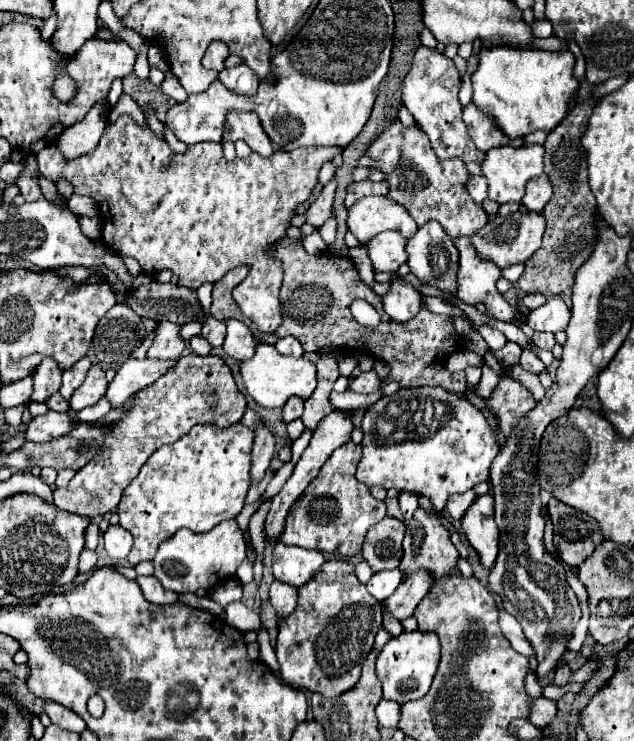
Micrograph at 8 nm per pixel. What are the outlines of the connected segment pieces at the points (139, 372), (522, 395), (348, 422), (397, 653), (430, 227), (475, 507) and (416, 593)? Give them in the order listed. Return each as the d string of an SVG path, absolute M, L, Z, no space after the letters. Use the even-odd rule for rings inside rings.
M129 358L121 364L115 378L109 382L105 398L111 402L111 408L125 406L129 398L133 398L141 388L153 384L159 376L163 376L175 362L163 360L137 360Z
M507 370L499 376L499 384L493 388L491 396L485 398L485 406L497 418L499 432L509 438L519 424L519 420L537 406L533 394L517 380L513 380Z
M337 408L337 410L329 412L329 414L317 424L309 446L305 448L305 452L301 454L299 462L297 462L295 468L293 468L291 478L285 482L285 486L281 488L281 492L273 498L273 504L271 504L269 514L267 514L267 520L265 520L265 534L267 534L269 538L279 538L279 532L283 530L283 520L285 520L285 516L287 516L291 504L303 494L303 490L307 488L307 484L317 476L319 468L327 462L327 458L331 456L331 452L351 440L351 432L353 432L353 410L339 410L339 408Z
M403 632L397 638L391 638L383 650L377 656L377 678L383 684L383 698L395 700L395 702L409 702L419 698L419 694L427 694L431 688L431 682L437 674L441 662L441 644L439 638L435 638L429 632Z
M425 224L417 230L417 234L407 242L407 264L411 268L411 272L427 286L435 286L441 292L445 292L451 300L447 300L449 306L455 306L455 298L457 298L457 272L459 272L459 250L455 248L455 244L449 240L449 236L445 234L445 230L441 228L441 224Z
M477 496L471 508L461 518L461 528L469 540L469 544L481 556L485 568L491 568L497 556L499 544L499 528L493 516L493 496Z
M415 572L399 584L399 588L383 602L385 610L395 616L399 622L413 616L417 604L431 588L431 576L427 572Z

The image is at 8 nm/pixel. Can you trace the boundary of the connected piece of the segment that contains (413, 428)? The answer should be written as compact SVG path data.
M399 388L393 396L379 398L363 416L363 458L357 466L355 478L365 486L397 488L401 492L423 494L431 498L439 512L445 510L445 502L451 494L467 492L475 484L489 478L489 468L499 448L495 444L491 426L479 408L475 408L465 396L447 392L443 388Z

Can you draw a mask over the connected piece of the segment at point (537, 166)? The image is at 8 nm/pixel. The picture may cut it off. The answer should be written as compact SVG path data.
M531 144L531 146L499 146L491 152L487 152L487 158L483 162L483 176L489 184L489 198L505 204L505 202L521 202L525 194L525 184L531 178L537 178L543 174L543 146Z

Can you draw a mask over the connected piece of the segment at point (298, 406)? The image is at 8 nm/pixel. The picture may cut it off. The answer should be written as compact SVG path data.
M291 396L283 406L283 420L291 422L295 418L301 418L301 414L303 414L303 398L299 400L299 396Z

